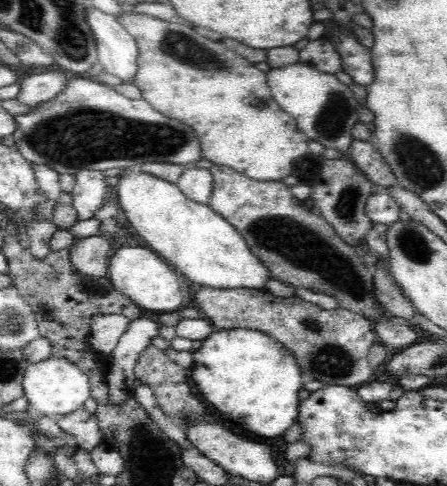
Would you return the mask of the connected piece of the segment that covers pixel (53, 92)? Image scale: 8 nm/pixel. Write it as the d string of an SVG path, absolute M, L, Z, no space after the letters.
M46 71L38 74L30 72L30 77L19 81L21 92L16 100L33 107L57 98L67 87L71 74L59 71Z

